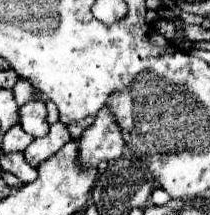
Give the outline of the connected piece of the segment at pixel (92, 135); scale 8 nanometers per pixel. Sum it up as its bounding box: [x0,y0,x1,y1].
[80,107,124,167]

